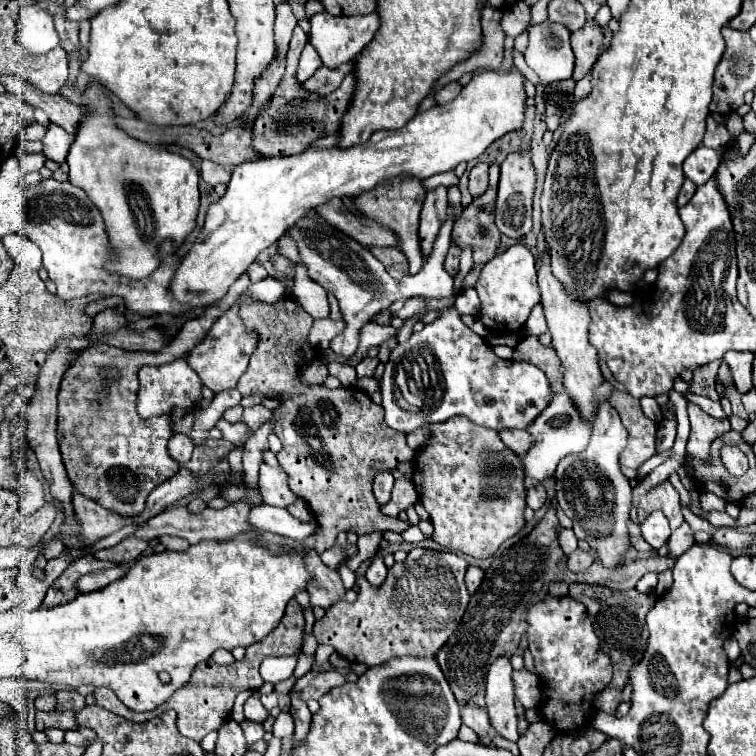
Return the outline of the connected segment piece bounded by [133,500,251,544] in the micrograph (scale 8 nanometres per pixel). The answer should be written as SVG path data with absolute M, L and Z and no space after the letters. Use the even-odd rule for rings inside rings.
M239 500L235 504L229 504L227 508L215 510L215 508L205 508L201 514L191 514L187 510L187 506L179 506L179 508L167 508L165 512L149 518L145 524L137 526L133 536L135 538L143 538L143 540L153 540L159 538L163 534L171 534L171 536L181 536L185 540L189 540L189 544L197 544L203 538L213 538L213 540L221 540L221 538L231 538L233 534L251 530L251 526L247 524L247 514L249 514L249 506L245 500Z

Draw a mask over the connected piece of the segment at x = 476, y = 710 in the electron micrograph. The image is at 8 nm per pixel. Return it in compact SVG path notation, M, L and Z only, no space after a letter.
M463 704L461 706L461 720L463 724L467 724L469 728L473 728L479 736L483 744L491 744L491 740L487 738L489 734L489 718L487 718L487 710L475 704Z

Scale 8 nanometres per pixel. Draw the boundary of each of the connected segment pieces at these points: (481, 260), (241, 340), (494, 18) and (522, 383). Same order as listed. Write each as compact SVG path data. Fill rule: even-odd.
M493 164L487 192L481 194L479 198L473 198L473 202L465 206L461 216L455 220L455 228L453 228L455 246L461 250L471 248L475 266L487 264L501 246L501 234L493 220L497 182L499 182L499 166Z
M231 306L223 316L211 326L209 334L199 342L189 354L187 354L187 364L197 372L197 376L203 380L207 388L211 388L215 394L235 388L237 380L241 374L247 370L249 358L257 346L257 334L245 330L243 320L239 318L239 308Z
M483 8L481 12L481 28L483 28L483 42L479 46L479 50L475 50L467 60L455 64L447 74L443 74L435 86L433 92L441 90L441 86L445 86L447 82L461 78L466 73L473 74L478 70L498 70L503 62L503 30L499 26L501 20L501 10L495 8Z
M445 308L435 322L427 324L421 332L415 332L405 344L397 344L397 348L389 356L389 362L385 364L385 372L379 382L387 426L405 434L425 422L445 422L451 416L467 416L475 424L493 430L527 428L527 424L531 424L549 406L553 398L547 376L535 364L501 360L499 356L495 356L491 346L461 322L455 308ZM423 348L429 350L433 358L431 364L425 360L421 352Z

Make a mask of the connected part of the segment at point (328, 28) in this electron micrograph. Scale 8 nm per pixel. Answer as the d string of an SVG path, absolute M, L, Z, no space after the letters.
M319 12L319 14L313 14L309 18L309 24L311 24L311 38L309 42L315 46L315 50L319 52L321 60L325 66L329 68L335 68L347 60L353 60L375 36L375 32L379 30L379 14L373 12L373 14L367 14L367 16L333 16L333 14L327 14L327 12Z

